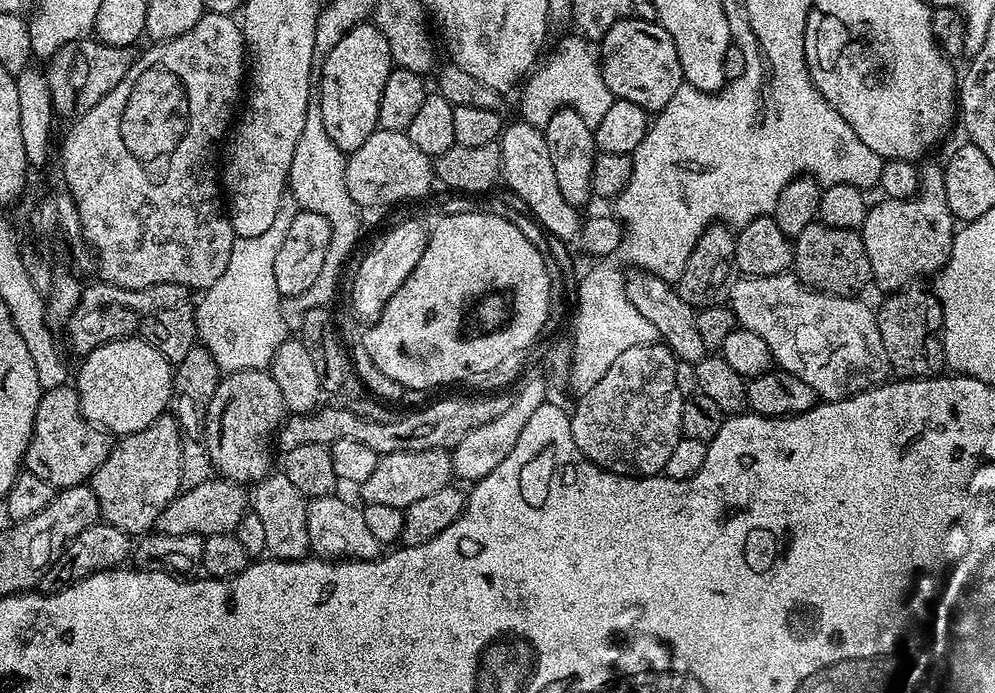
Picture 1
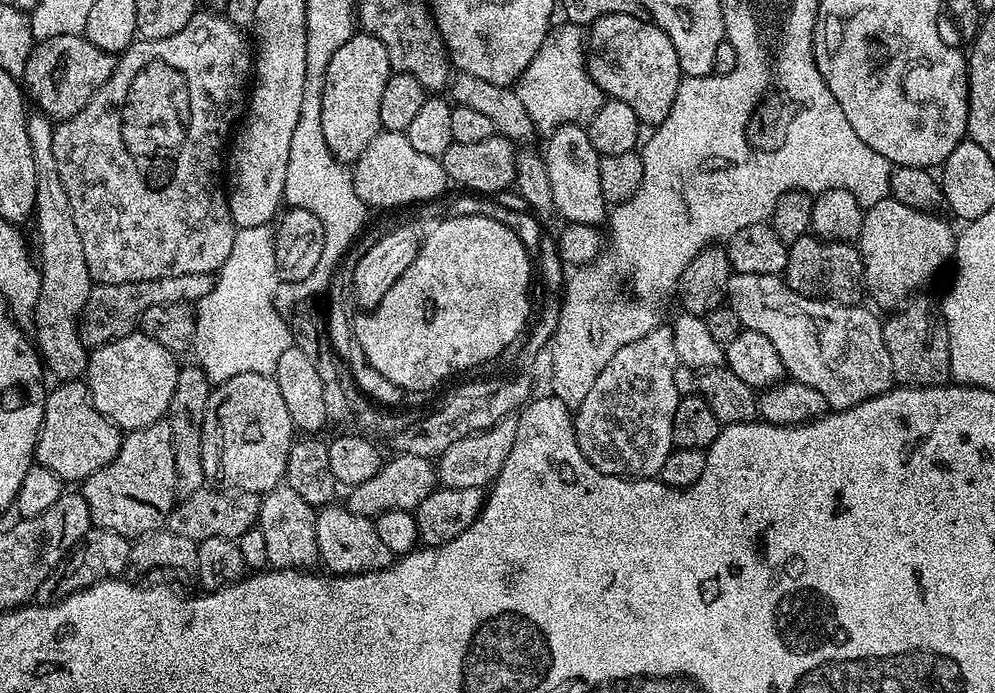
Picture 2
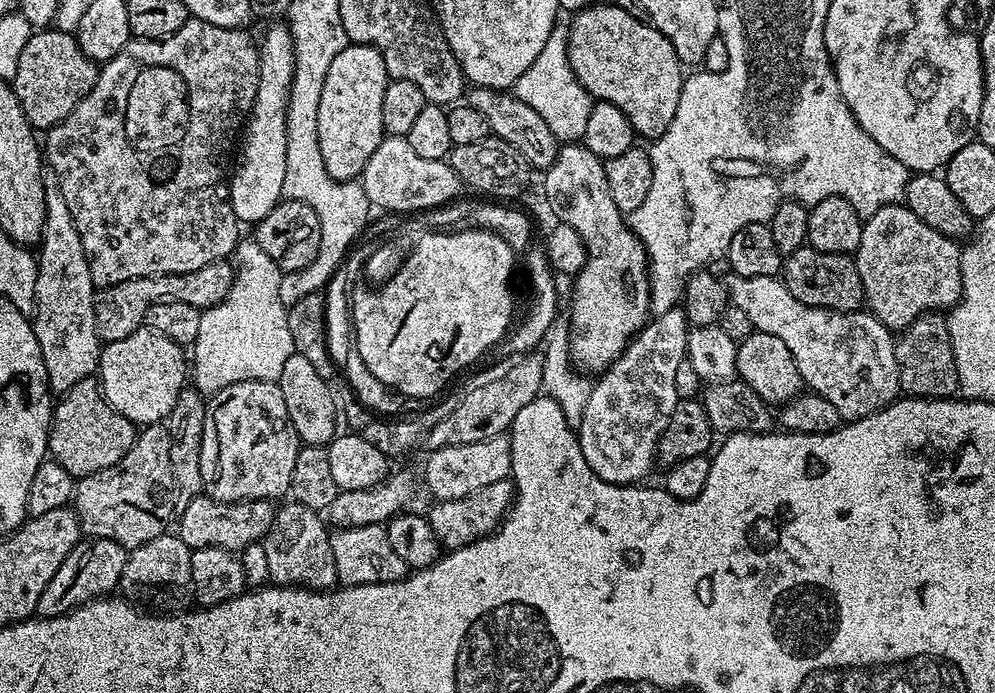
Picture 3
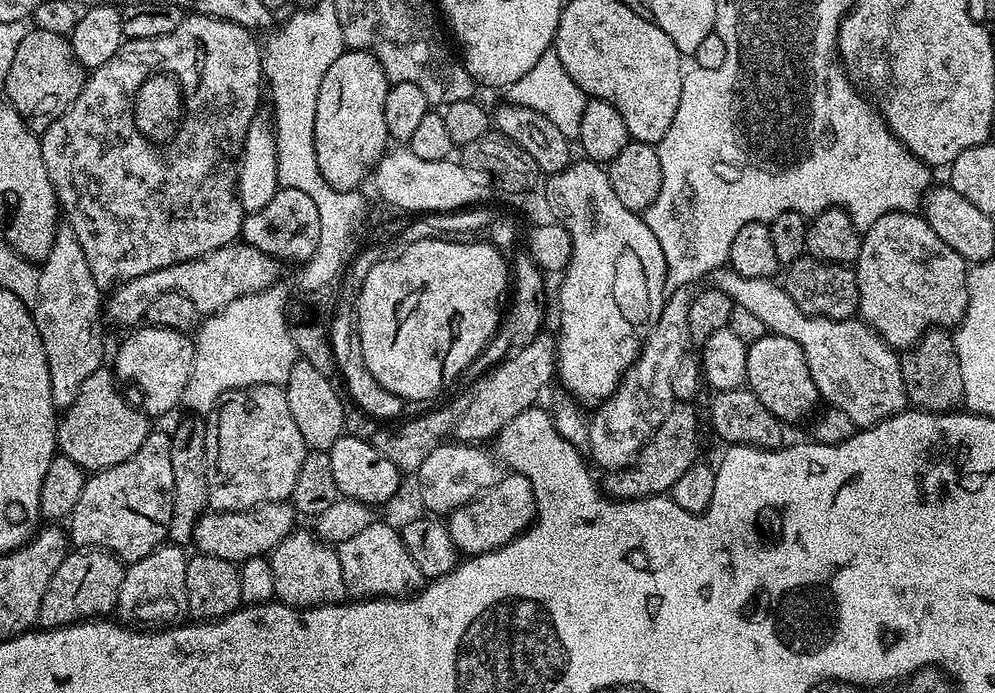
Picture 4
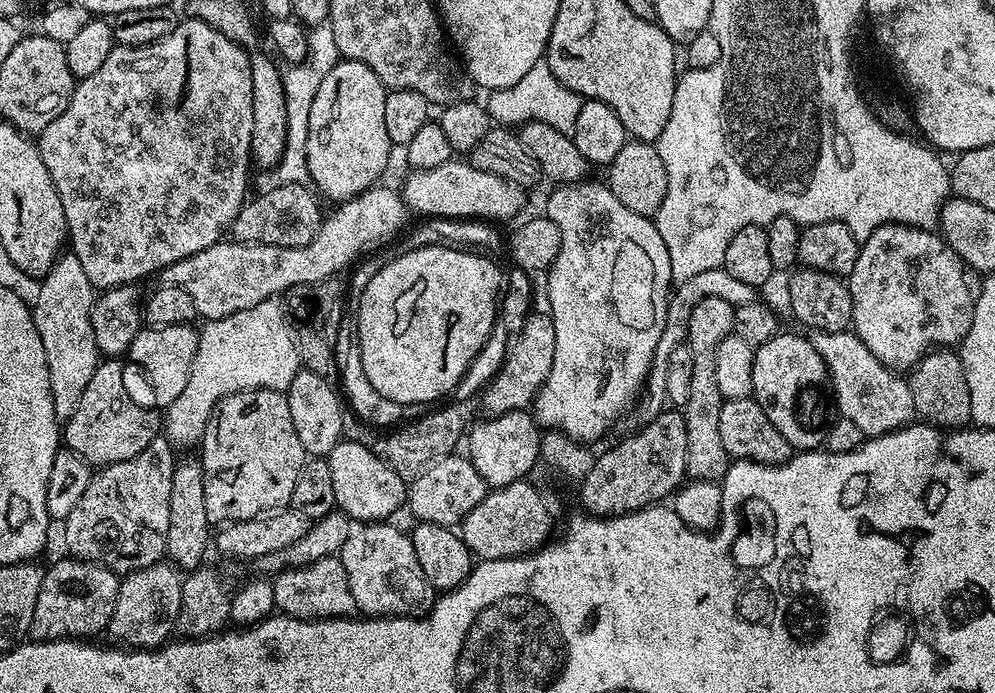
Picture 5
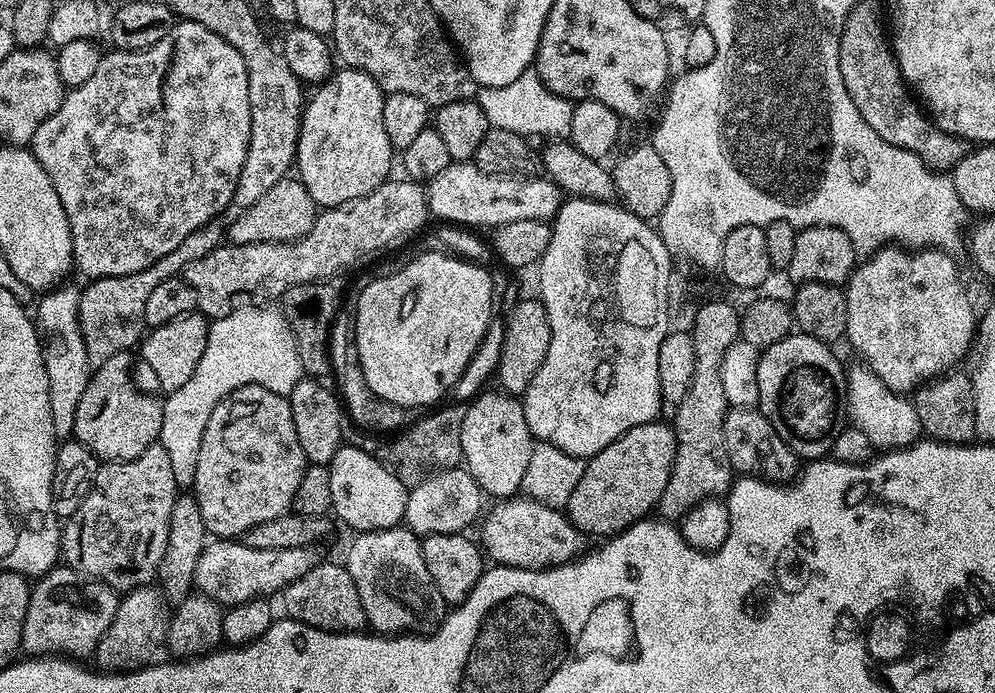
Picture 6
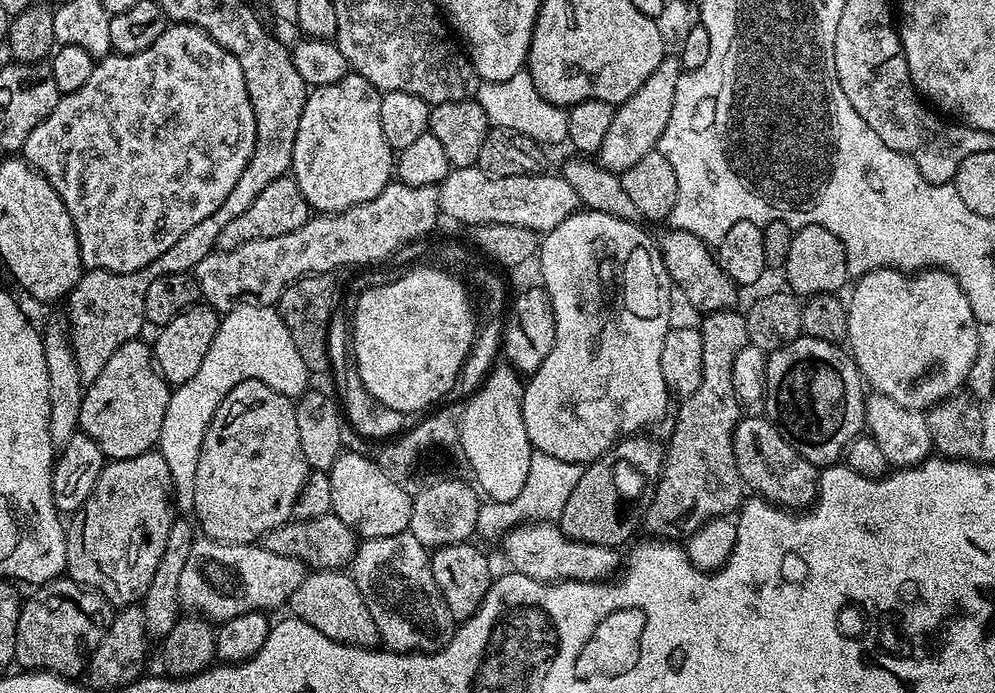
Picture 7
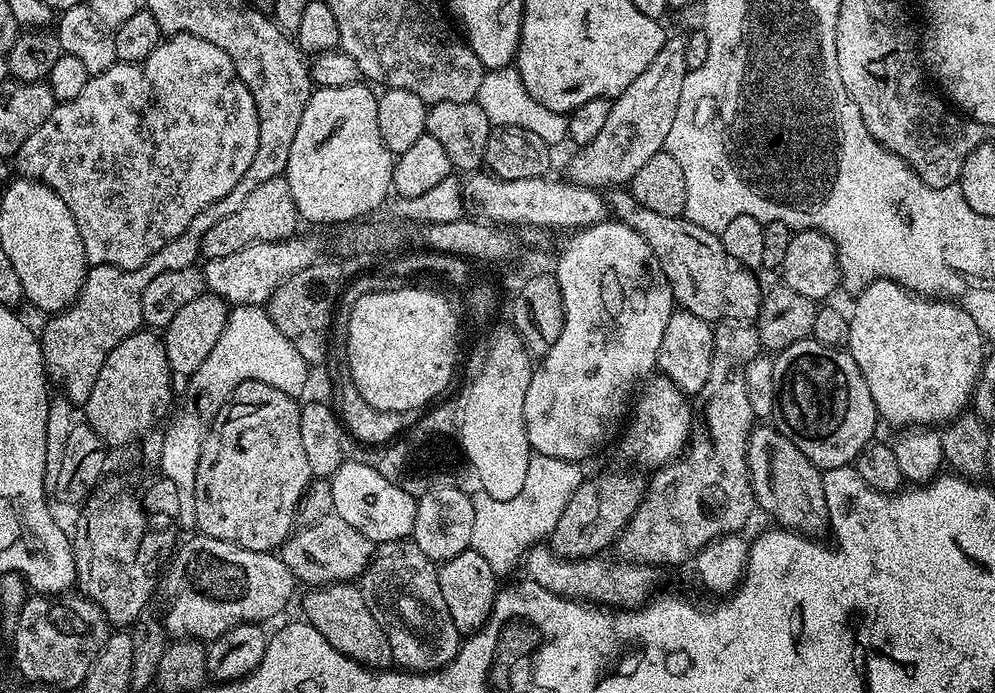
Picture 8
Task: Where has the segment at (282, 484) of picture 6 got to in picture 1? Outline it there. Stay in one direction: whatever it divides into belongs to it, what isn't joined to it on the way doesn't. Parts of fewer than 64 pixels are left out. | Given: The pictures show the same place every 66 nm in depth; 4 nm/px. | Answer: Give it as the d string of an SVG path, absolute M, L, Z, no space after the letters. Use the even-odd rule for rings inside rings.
M255 368L227 373L221 379L218 390L214 390L214 398L210 398L210 410L204 419L202 443L208 448L213 469L233 482L264 479L274 468L272 456L268 453L268 435L270 440L285 419L282 394L271 371Z

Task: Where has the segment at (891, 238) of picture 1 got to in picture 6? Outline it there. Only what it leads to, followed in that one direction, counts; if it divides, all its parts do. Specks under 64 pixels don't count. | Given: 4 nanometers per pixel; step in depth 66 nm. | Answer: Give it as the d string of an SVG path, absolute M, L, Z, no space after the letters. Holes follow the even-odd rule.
M885 246L879 252L873 252L857 267L848 279L844 297L846 298L846 340L852 343L860 351L863 363L890 386L890 390L901 394L915 393L916 389L925 382L931 382L946 372L951 372L957 367L956 364L968 352L968 347L973 347L978 336L978 312L972 309L972 300L968 297L968 292L964 289L964 280L960 277L960 268L952 261L953 257L949 253L938 248L921 248L919 250L909 250L903 246Z

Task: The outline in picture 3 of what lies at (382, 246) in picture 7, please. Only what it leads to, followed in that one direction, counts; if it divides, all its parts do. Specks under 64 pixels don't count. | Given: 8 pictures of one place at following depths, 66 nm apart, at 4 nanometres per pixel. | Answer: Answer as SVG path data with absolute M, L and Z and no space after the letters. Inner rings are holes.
M219 260L210 262L210 266L202 266L202 270L194 270L186 274L134 278L130 282L118 282L109 288L101 288L97 291L94 301L96 329L101 341L104 342L126 338L141 328L146 310L150 310L150 306L154 306L159 300L190 302L190 306L201 310L212 308L226 298L226 294L232 288L233 279L233 265L228 260Z

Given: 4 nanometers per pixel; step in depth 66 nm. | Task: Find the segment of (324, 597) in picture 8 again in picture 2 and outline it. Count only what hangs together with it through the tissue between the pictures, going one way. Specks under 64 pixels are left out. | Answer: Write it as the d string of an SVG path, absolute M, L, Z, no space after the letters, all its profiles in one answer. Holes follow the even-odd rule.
M284 482L260 496L258 526L266 537L266 558L273 569L312 570L320 564L316 514L317 509L313 508L310 502L302 499L295 490L290 490Z

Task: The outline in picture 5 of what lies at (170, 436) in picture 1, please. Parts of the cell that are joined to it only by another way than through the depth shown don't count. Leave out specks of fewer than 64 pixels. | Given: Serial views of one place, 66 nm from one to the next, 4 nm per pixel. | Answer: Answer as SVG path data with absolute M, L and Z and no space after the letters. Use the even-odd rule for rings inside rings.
M161 434L153 438L142 454L134 454L134 458L126 462L101 467L93 475L90 486L86 486L86 494L82 494L78 506L74 506L62 522L67 555L77 560L88 560L91 564L103 564L117 574L137 572L151 564L161 563L165 555L166 526L170 526L170 482L177 459L167 435Z

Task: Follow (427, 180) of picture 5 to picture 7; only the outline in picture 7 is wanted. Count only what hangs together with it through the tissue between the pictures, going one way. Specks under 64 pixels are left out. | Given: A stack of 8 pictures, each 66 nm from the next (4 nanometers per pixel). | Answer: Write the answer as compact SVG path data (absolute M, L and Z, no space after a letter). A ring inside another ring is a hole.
M478 167L452 168L446 179L440 183L440 210L445 217L457 220L463 226L473 224L497 224L506 222L510 226L526 226L538 234L554 230L558 222L565 220L570 214L574 214L580 207L578 194L570 187L570 182L564 180L563 175L548 176L549 174L537 174L535 176L488 176Z

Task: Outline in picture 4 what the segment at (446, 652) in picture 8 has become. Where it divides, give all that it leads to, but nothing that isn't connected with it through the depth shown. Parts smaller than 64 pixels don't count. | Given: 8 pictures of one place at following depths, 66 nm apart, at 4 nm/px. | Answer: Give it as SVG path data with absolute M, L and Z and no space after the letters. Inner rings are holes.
M374 522L366 526L366 530L354 534L347 542L337 548L338 562L342 562L342 578L346 582L348 596L352 598L375 598L378 596L395 596L407 598L425 583L426 577L414 558L410 558L410 550L400 538L400 533L388 524Z

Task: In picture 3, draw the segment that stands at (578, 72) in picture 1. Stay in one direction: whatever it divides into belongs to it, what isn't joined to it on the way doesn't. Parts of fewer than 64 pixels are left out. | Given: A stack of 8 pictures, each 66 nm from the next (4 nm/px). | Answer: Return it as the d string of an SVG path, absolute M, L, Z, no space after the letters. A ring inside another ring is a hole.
M557 23L546 46L542 46L542 54L534 58L534 63L526 69L526 74L522 74L522 78L518 78L518 82L512 85L510 91L513 96L526 102L526 106L532 107L544 119L546 126L550 126L550 134L554 134L557 141L583 141L594 97L585 90L582 82L578 82L570 66L567 23Z

